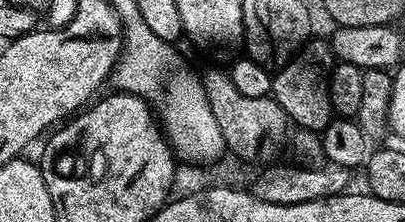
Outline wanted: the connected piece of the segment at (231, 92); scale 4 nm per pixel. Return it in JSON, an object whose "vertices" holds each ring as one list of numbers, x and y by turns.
{"vertices":[[209,69,200,76,205,97,209,100,209,107,216,116,217,127,221,128,222,138,225,139,227,149,240,158,257,158,262,155,265,147,275,141,275,134,288,128,289,122,284,115,284,109,272,96,247,96,237,90,230,74,226,70]]}

